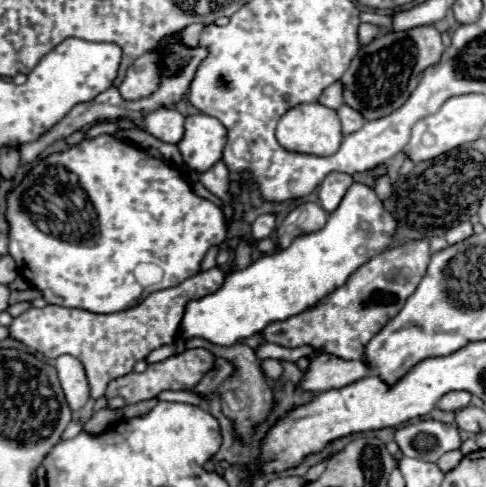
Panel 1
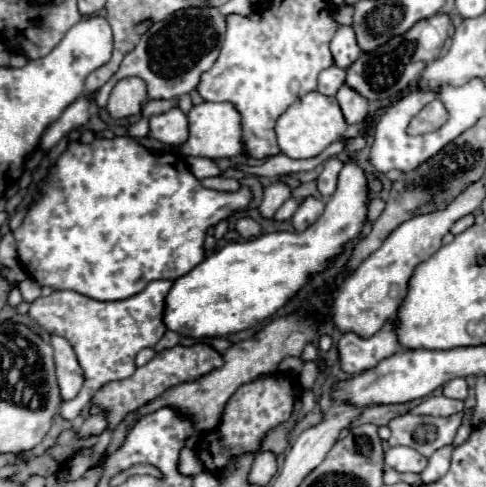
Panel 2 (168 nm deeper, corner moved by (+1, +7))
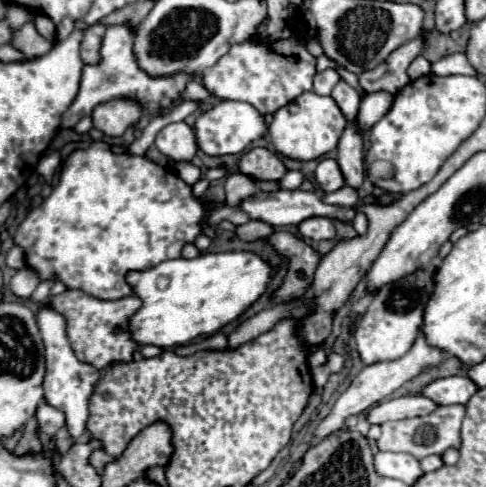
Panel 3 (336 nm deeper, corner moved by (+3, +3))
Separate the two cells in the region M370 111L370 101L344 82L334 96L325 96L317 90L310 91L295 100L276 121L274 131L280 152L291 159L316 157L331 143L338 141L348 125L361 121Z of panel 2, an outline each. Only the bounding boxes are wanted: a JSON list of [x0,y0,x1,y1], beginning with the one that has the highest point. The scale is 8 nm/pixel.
[[334,82,370,125],[274,91,347,159]]

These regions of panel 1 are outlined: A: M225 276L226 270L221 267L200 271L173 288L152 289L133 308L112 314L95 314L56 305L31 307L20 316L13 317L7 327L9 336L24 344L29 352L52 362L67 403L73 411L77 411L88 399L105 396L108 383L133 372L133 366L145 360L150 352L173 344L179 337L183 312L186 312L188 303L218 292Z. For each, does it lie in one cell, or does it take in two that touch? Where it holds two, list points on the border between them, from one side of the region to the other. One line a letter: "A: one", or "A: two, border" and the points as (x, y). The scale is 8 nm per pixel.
A: two, border (50, 360), (64, 353), (76, 357), (84, 368), (91, 397)

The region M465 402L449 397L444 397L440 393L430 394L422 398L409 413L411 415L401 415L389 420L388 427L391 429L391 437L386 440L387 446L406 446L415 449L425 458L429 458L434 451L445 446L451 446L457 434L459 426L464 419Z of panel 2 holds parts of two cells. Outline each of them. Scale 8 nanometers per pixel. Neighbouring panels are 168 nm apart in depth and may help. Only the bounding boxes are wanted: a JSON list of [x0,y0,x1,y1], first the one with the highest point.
[[409,392,465,417],[385,412,464,458]]

